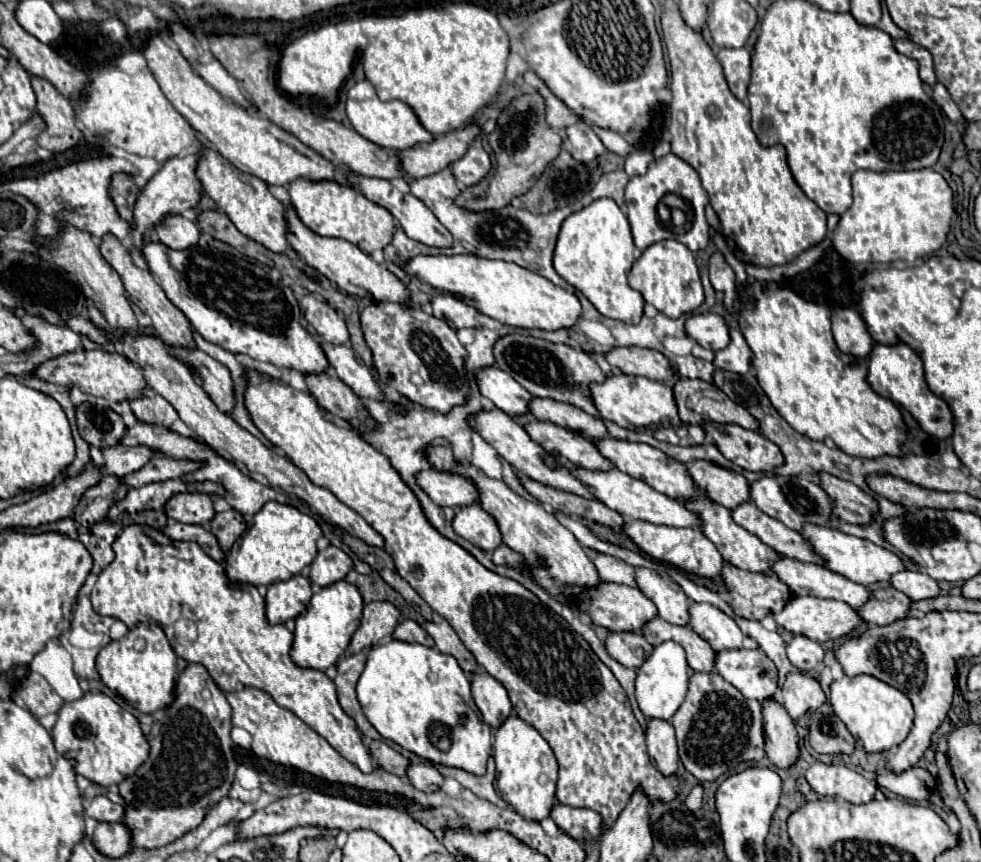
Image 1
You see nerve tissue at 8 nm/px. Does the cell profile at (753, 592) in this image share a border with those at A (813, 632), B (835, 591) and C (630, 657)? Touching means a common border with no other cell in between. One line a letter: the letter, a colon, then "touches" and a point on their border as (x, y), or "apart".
A: touches (783, 605)
B: touches (783, 582)
C: apart

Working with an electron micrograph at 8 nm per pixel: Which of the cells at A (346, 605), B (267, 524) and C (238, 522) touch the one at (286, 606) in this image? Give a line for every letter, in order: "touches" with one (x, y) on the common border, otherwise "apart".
A: touches (305, 607)
B: touches (285, 580)
C: apart

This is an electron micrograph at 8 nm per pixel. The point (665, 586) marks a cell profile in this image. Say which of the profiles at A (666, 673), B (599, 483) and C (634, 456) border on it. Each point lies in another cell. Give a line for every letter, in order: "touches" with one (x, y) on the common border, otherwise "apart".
A: apart
B: apart
C: apart

